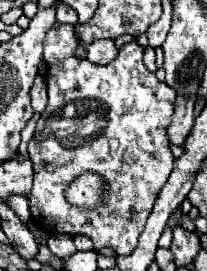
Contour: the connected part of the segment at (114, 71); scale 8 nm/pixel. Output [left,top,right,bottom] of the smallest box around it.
[28,25,176,255]

